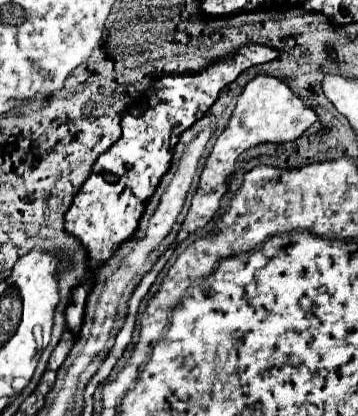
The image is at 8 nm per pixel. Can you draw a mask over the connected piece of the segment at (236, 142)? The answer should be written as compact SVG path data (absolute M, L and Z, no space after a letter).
M258 75L256 79L252 79L242 95L238 97L238 105L226 125L226 129L218 135L208 159L206 159L206 165L204 165L204 171L200 175L200 183L198 183L198 191L196 195L192 197L192 205L188 209L188 215L176 235L176 241L168 247L168 251L158 259L154 271L150 271L144 279L142 279L142 285L150 285L154 281L154 275L159 273L166 264L166 261L170 259L170 255L174 253L176 245L180 245L192 231L196 229L202 229L220 209L220 201L222 201L222 195L228 191L228 179L232 177L232 171L234 171L234 163L238 159L240 153L244 153L246 149L250 147L256 147L260 143L286 143L286 141L294 141L298 139L314 121L316 121L316 113L306 107L298 95L294 95L288 85L276 77L268 77L268 75Z

